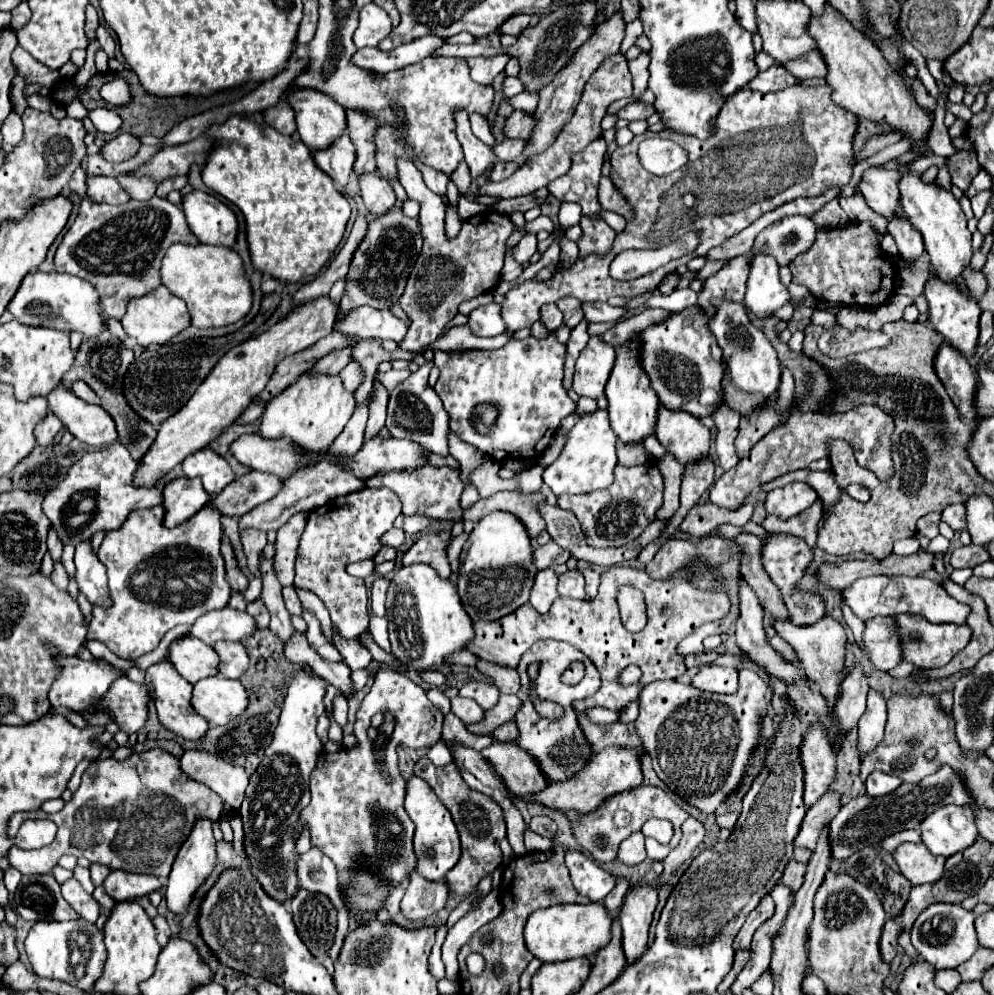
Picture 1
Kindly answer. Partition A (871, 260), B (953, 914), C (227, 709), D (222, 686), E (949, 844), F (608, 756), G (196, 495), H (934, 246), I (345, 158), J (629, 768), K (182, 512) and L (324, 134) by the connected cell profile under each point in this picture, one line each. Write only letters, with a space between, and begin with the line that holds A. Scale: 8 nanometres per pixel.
A
B
C D
E
F J
G K
H
I
L

